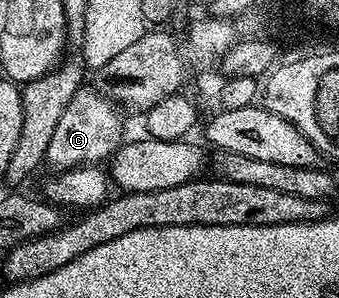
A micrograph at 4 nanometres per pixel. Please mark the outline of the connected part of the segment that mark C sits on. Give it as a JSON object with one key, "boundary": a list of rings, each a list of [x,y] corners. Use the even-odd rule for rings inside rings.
{"boundary":[[[88,87],[78,89],[71,103],[67,103],[67,111],[63,111],[63,116],[51,134],[51,144],[47,146],[45,156],[48,168],[51,167],[50,170],[53,171],[64,171],[78,169],[80,165],[108,162],[123,144],[122,110],[116,104],[114,105],[103,94],[96,93],[93,89]]]}

